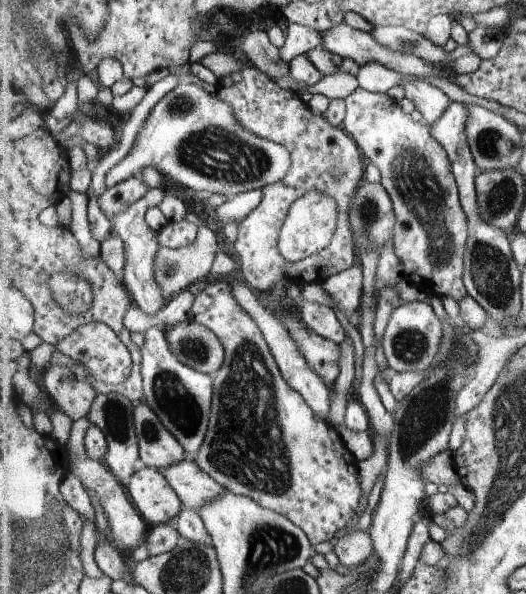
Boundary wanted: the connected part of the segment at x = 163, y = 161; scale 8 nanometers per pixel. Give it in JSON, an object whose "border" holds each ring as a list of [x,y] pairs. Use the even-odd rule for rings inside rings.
{"border":[[[178,83],[155,104],[144,123],[132,150],[106,174],[108,189],[132,177],[142,177],[146,169],[158,169],[162,174],[177,180],[186,190],[191,188],[200,196],[214,193],[230,199],[240,193],[263,189],[284,180],[293,165],[291,152],[284,145],[249,131],[238,120],[235,108],[228,101],[222,100],[218,91],[212,93],[194,85]]]}

